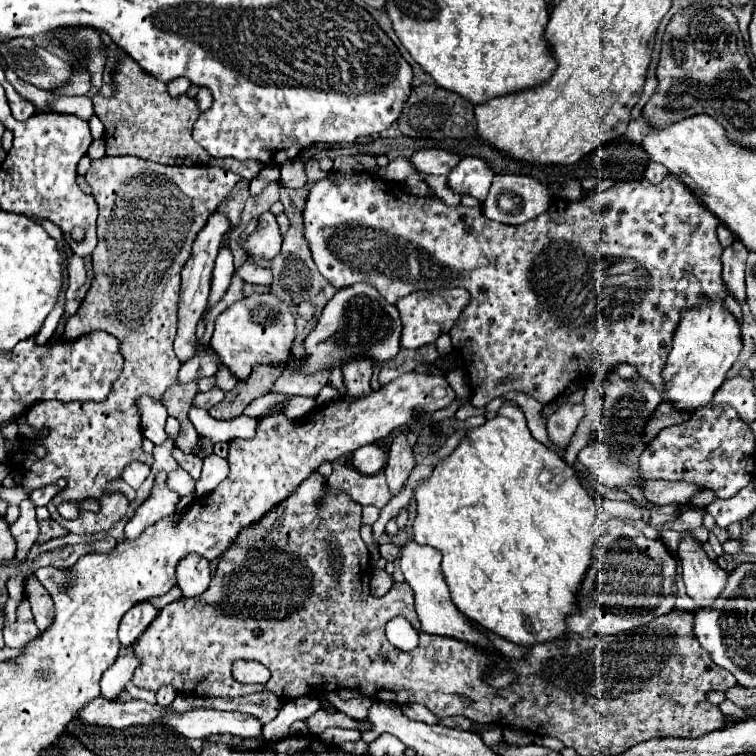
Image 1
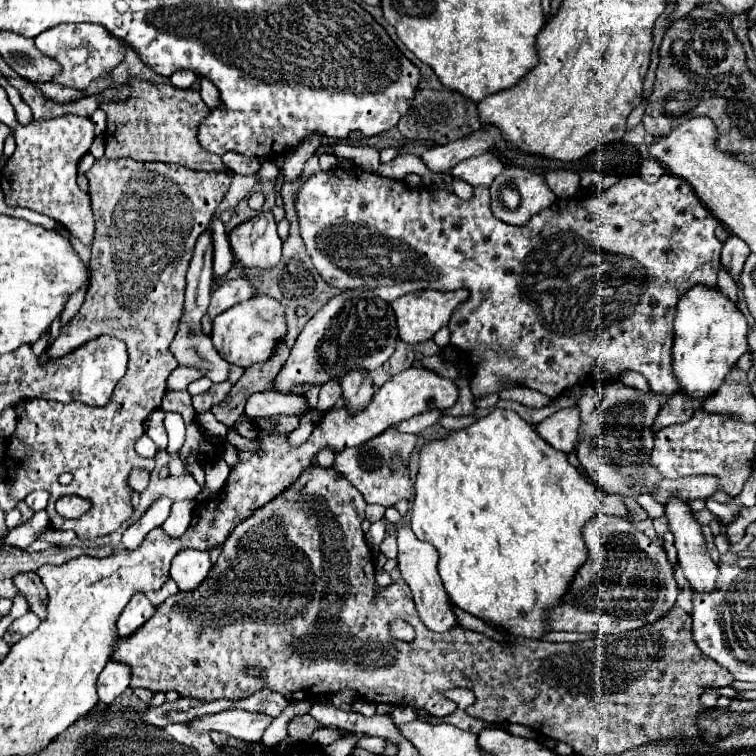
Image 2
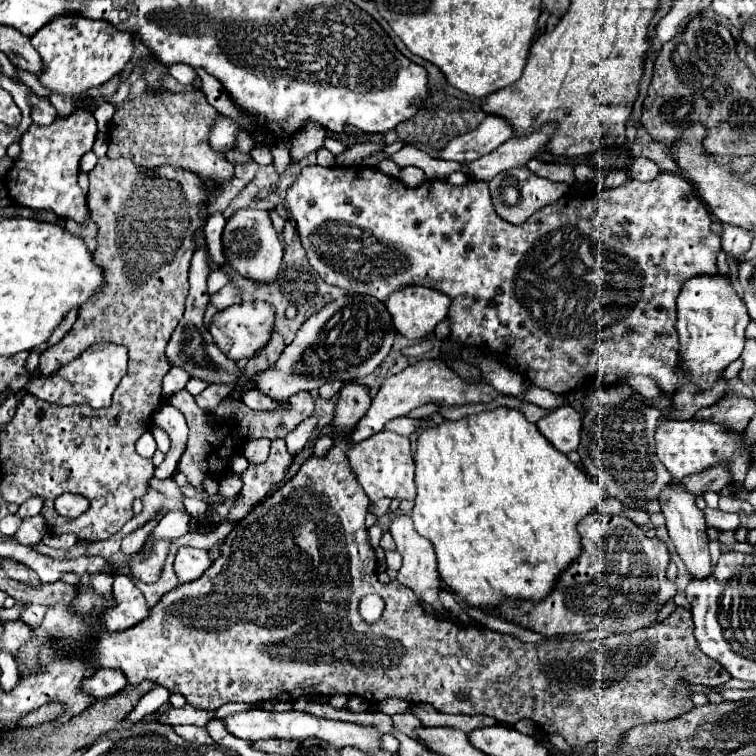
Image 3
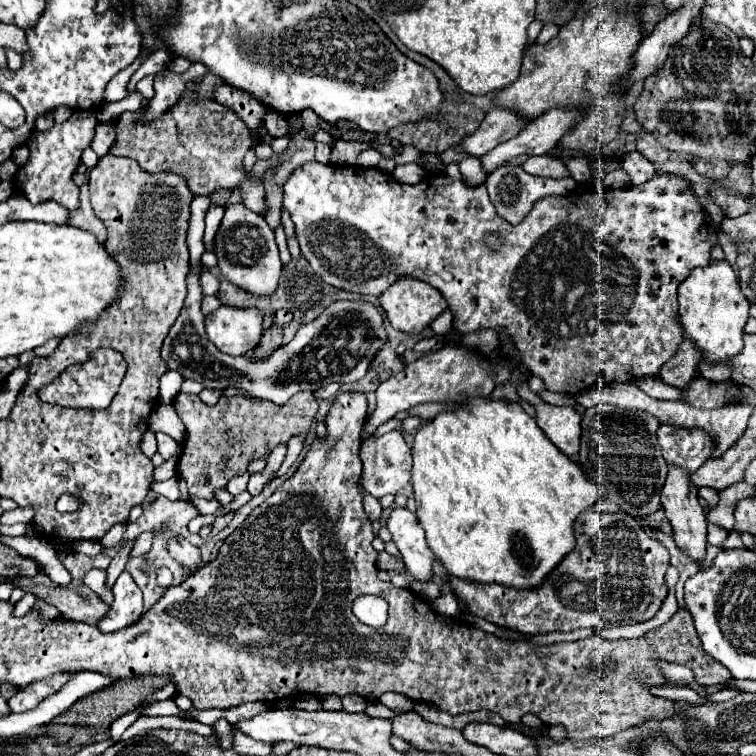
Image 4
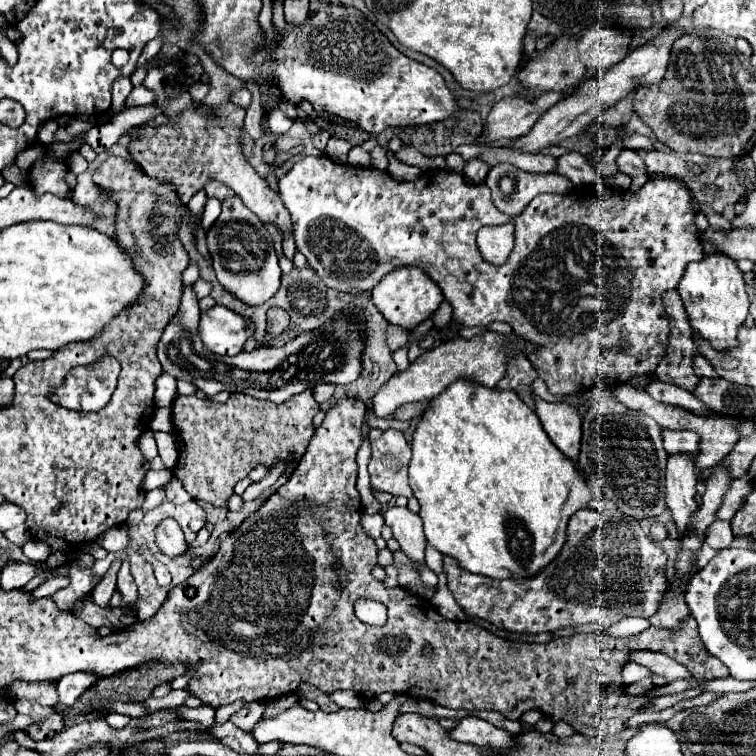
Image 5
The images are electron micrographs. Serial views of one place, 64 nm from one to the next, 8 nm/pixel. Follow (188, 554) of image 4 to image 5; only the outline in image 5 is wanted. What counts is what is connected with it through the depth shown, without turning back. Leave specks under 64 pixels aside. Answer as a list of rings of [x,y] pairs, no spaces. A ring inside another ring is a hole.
[[[168,518],[156,528],[156,544],[162,550],[162,554],[174,558],[188,552],[188,542],[180,530],[180,526]]]

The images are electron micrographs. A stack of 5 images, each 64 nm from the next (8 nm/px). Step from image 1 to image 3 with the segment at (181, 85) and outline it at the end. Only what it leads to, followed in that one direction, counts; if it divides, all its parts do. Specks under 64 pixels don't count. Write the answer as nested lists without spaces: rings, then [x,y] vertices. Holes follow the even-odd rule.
[[[176,64],[176,66],[172,66],[172,68],[168,68],[168,72],[174,76],[174,80],[176,82],[180,82],[180,84],[192,84],[194,82],[194,78],[196,78],[196,72],[194,72],[194,68],[190,68],[190,66],[186,66],[186,64]]]

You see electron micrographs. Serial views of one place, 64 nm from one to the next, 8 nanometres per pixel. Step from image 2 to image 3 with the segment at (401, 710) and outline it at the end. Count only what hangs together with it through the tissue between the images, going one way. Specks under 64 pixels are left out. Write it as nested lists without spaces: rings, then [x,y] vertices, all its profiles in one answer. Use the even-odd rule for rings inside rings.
[[[406,710],[406,714],[394,714],[392,720],[394,720],[394,728],[408,734],[410,738],[414,738],[416,730],[420,728],[420,720],[412,714],[412,710]]]

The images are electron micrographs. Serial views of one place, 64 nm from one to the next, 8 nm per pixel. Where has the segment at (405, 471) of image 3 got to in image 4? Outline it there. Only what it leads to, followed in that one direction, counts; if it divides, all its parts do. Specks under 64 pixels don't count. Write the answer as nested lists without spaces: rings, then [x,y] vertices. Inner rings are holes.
[[[388,432],[382,436],[370,436],[360,444],[360,460],[362,460],[362,486],[374,498],[382,498],[384,494],[402,494],[406,498],[414,496],[414,488],[410,482],[412,470],[412,452],[406,444],[402,432]]]

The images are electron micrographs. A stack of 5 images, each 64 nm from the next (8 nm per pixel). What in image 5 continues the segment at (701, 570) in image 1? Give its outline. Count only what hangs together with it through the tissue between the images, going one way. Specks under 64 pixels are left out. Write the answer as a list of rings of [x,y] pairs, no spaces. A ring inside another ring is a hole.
[[[676,454],[668,456],[666,468],[666,504],[672,514],[672,520],[680,532],[688,532],[688,520],[692,520],[692,512],[696,512],[696,472],[692,460],[688,456]]]

